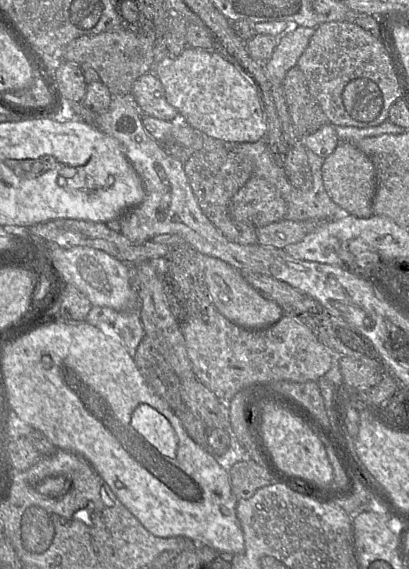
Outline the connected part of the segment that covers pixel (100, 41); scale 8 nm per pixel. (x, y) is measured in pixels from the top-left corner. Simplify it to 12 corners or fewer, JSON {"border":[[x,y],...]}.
{"border":[[120,27],[71,41],[113,96],[153,71],[155,39]]}

